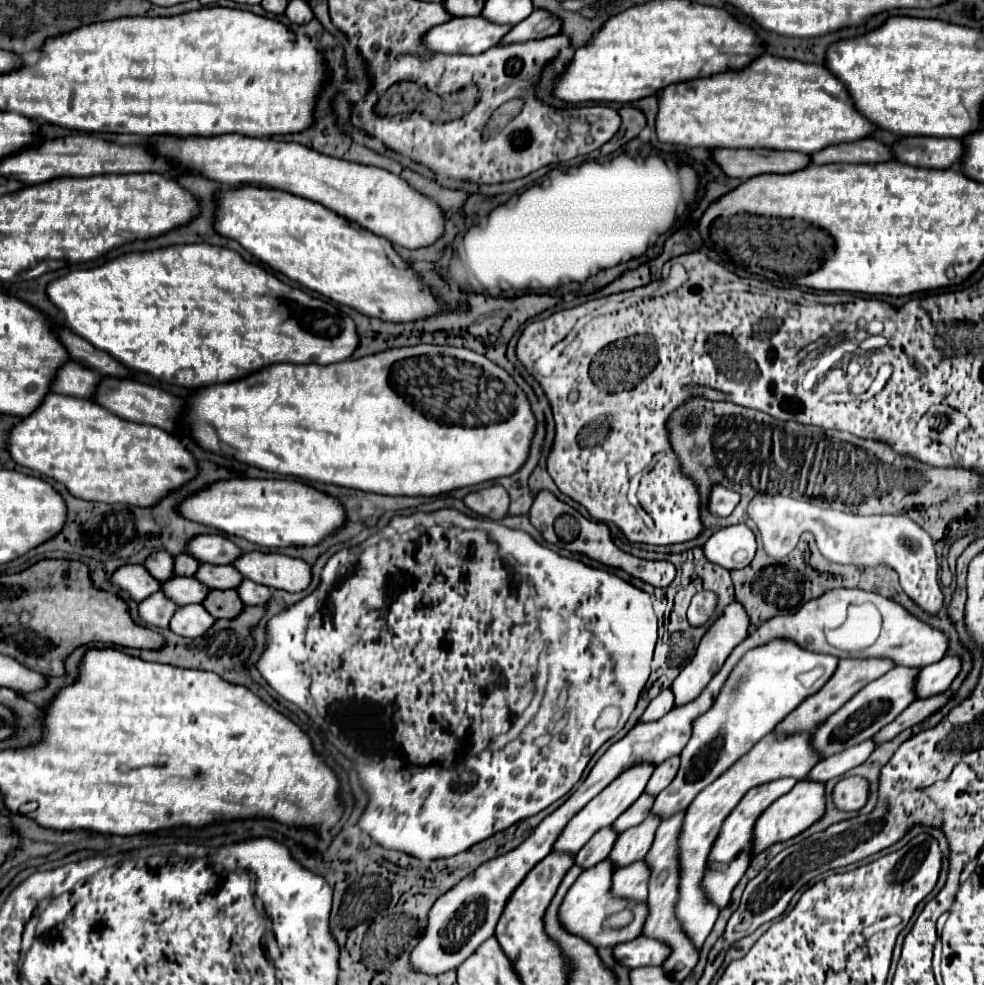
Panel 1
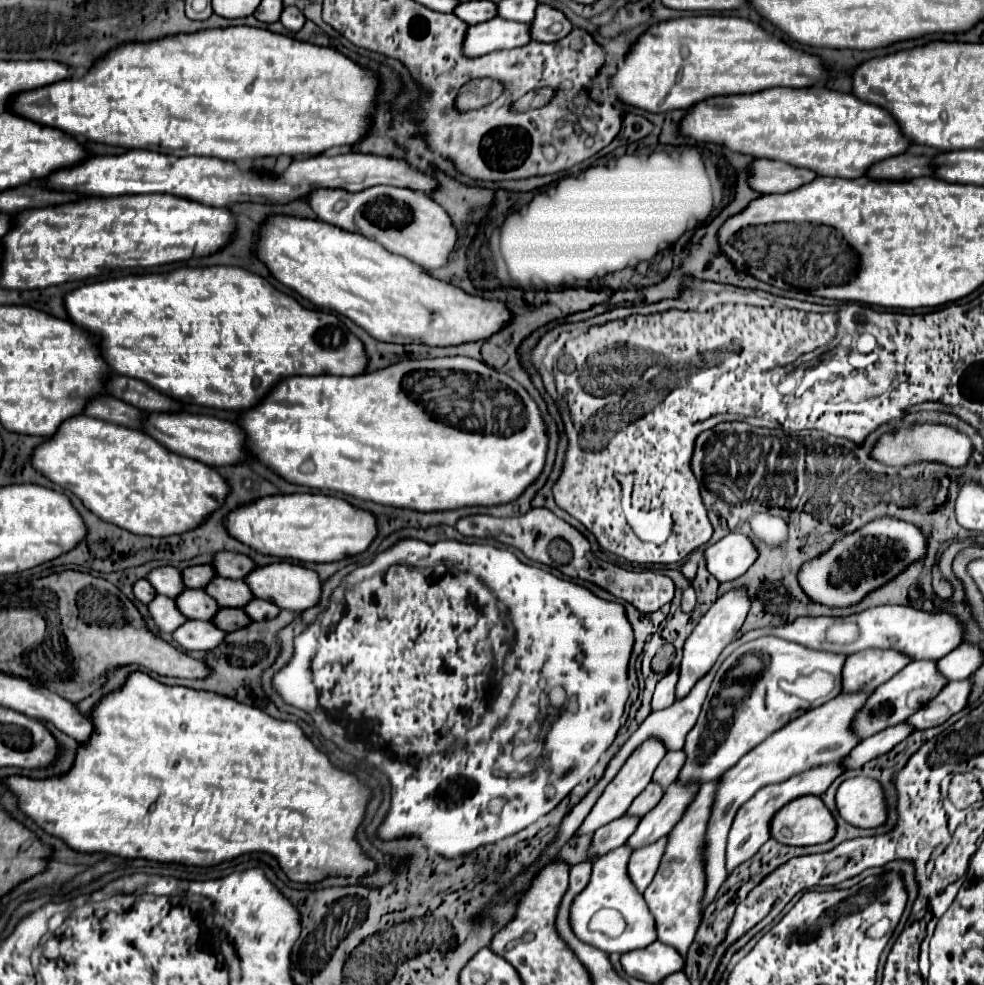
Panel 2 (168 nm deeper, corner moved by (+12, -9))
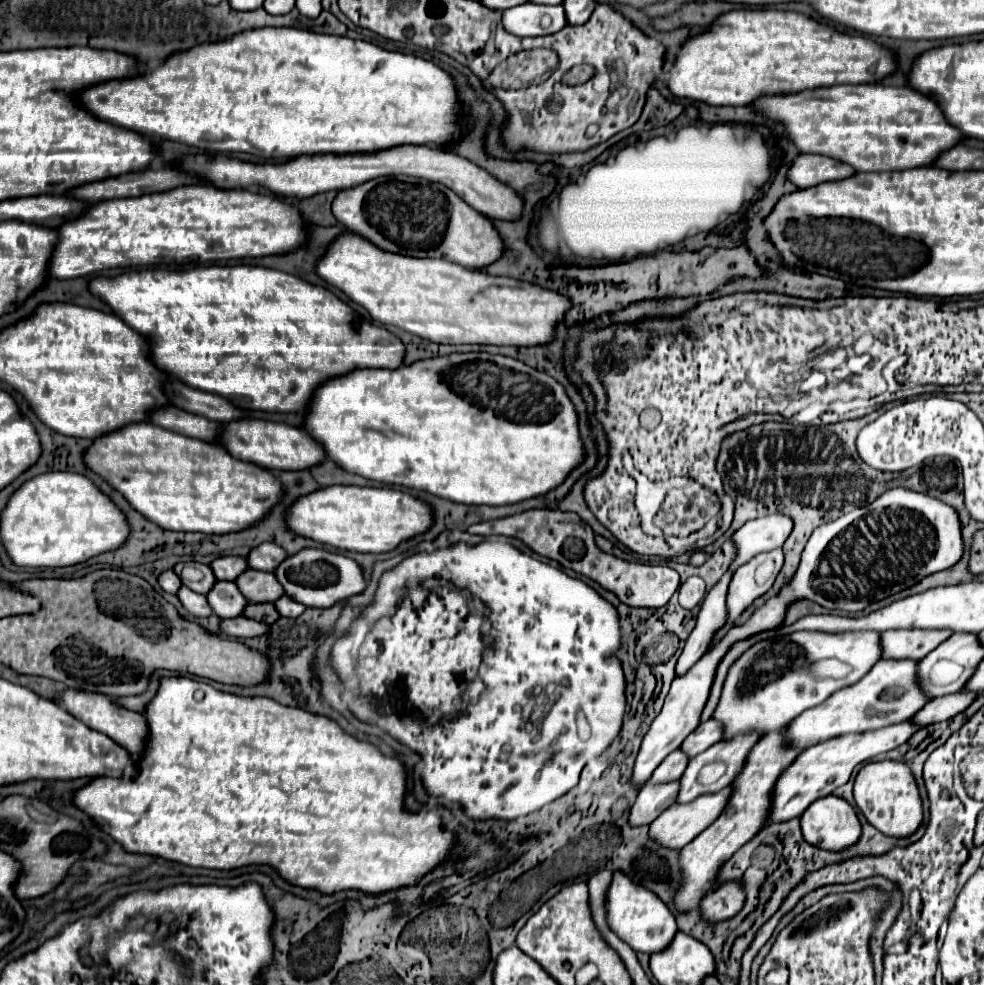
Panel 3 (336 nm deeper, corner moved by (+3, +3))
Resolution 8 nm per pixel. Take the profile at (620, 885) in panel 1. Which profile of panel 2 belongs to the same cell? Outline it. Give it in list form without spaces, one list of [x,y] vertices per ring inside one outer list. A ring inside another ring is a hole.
[[[664,836],[656,842],[632,852],[628,872],[630,872],[630,878],[634,880],[634,886],[638,888],[638,892],[644,892],[648,888],[648,884],[652,882],[652,878],[660,866],[660,860],[664,856],[666,842],[668,842],[668,838]]]

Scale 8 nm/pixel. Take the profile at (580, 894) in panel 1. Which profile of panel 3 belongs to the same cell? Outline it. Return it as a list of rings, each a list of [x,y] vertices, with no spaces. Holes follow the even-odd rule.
[[[613,872],[611,884],[607,888],[607,924],[611,924],[613,932],[627,942],[637,952],[659,952],[663,950],[677,932],[677,922],[673,912],[667,908],[667,904],[657,900],[655,892],[643,888],[643,884],[635,884],[631,876],[623,876],[623,872]]]

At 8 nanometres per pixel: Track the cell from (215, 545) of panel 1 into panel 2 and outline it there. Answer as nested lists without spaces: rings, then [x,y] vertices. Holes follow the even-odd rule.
[[[220,552],[214,558],[214,568],[218,568],[218,576],[222,578],[232,578],[232,580],[242,580],[246,578],[258,564],[244,554],[236,552]]]

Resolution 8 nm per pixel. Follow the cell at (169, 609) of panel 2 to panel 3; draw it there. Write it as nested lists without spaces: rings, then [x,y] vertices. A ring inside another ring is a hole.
[[[181,586],[177,592],[177,598],[181,600],[183,608],[193,616],[211,616],[213,610],[207,606],[207,598],[203,594],[197,594],[193,590],[187,590],[187,586]]]

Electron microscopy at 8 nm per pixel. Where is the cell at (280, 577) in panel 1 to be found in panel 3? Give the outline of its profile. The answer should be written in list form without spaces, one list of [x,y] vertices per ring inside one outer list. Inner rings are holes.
[[[305,548],[293,556],[287,556],[287,560],[283,560],[283,564],[279,564],[279,568],[275,568],[273,574],[287,596],[311,608],[329,608],[335,602],[347,600],[349,596],[363,592],[365,588],[361,568],[355,560],[343,554],[327,552],[323,548]]]

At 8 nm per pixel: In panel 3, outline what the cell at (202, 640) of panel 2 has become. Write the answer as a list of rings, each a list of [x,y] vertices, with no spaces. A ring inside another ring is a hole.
[[[239,616],[239,618],[221,618],[219,620],[219,628],[221,632],[225,632],[227,636],[235,636],[235,638],[251,638],[251,636],[261,636],[263,632],[267,632],[267,624]]]

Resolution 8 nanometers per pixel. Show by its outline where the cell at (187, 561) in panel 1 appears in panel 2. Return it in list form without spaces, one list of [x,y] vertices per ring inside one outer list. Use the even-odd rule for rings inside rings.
[[[192,566],[182,570],[184,576],[184,584],[186,588],[206,588],[208,582],[216,576],[216,570],[212,566]]]

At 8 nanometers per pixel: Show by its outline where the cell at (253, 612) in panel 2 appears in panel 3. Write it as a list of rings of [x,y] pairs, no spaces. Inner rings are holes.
[[[281,596],[279,600],[275,600],[275,608],[281,616],[289,616],[289,618],[297,618],[305,610],[303,604],[291,600],[289,596]]]

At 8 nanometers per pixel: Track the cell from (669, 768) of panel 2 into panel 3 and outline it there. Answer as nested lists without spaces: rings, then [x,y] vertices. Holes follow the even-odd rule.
[[[707,720],[707,722],[701,722],[699,728],[695,728],[695,732],[691,732],[683,744],[679,746],[681,752],[685,752],[689,758],[705,752],[709,746],[713,746],[715,742],[721,740],[721,724],[715,722],[715,720]]]

